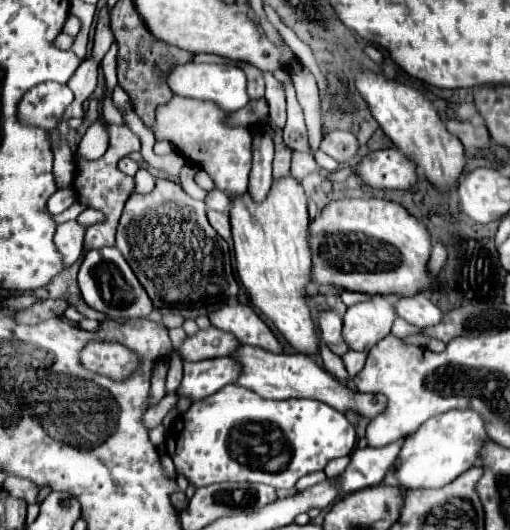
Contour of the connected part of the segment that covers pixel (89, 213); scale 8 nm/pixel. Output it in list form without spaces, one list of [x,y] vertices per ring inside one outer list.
[[[88,207],[86,211],[82,211],[82,213],[78,215],[78,223],[86,225],[86,227],[90,227],[90,225],[102,221],[102,219],[104,219],[104,215],[100,215],[100,211],[98,211],[98,209],[92,209],[92,207]]]

